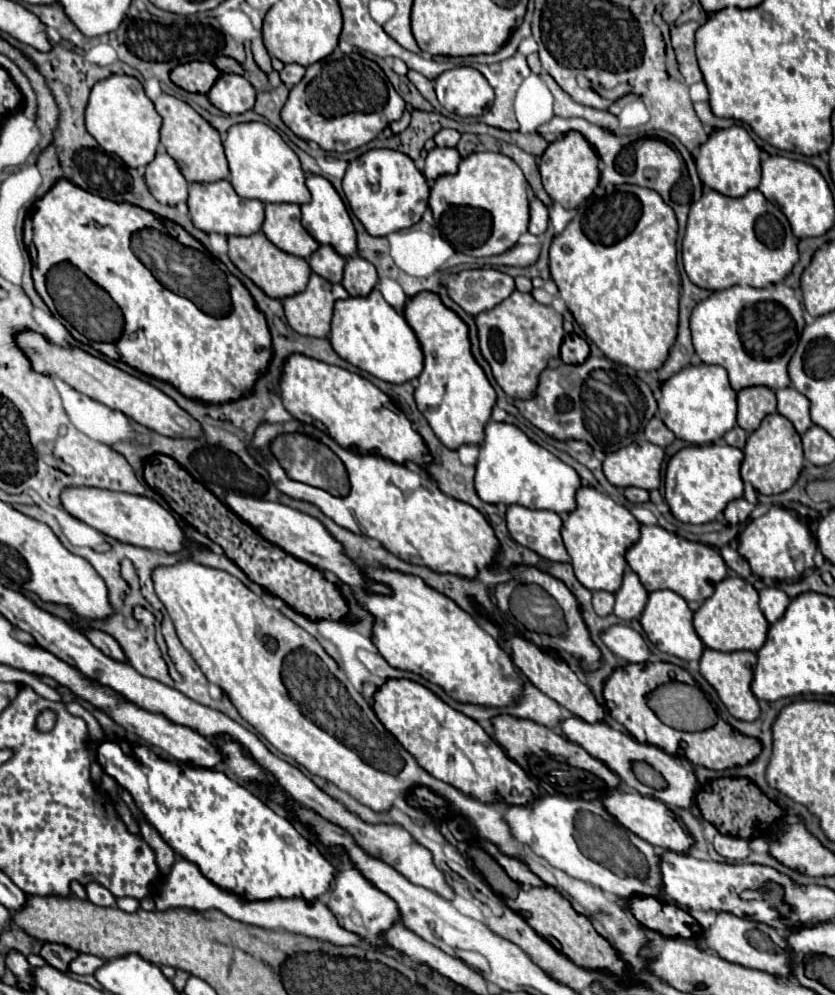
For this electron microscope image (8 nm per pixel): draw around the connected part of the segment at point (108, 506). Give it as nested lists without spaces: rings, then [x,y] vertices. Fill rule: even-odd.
[[[66,487],[60,493],[60,501],[66,513],[120,543],[130,543],[166,553],[176,553],[184,547],[184,533],[178,527],[174,515],[148,497],[98,487]]]

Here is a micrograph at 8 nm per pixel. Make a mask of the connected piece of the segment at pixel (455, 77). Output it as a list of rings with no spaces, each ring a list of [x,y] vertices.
[[[472,67],[444,71],[434,81],[442,107],[460,117],[478,117],[492,105],[492,87],[484,75]]]

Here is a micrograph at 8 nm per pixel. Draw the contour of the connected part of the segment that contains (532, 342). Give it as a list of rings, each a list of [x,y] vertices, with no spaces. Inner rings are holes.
[[[514,291],[496,307],[478,313],[476,317],[480,353],[488,361],[496,383],[510,399],[530,399],[536,389],[540,371],[548,367],[552,357],[560,355],[564,337],[562,315],[548,305],[540,305],[530,293]]]

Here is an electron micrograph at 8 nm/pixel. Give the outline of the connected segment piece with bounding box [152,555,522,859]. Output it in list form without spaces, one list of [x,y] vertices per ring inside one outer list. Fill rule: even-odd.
[[[186,555],[176,565],[156,567],[152,571],[152,581],[154,591],[164,603],[182,645],[204,671],[208,681],[220,687],[238,709],[242,719],[248,721],[262,737],[266,737],[280,753],[292,757],[312,775],[324,777],[342,791],[348,791],[354,799],[372,807],[374,811],[390,809],[398,799],[404,799],[406,793],[416,787],[416,783],[428,783],[428,787],[436,787],[440,795],[452,799],[452,811],[464,817],[476,829],[478,837],[492,841],[506,855],[522,859],[516,851],[512,835],[508,835],[508,827],[504,827],[504,819],[500,819],[498,803],[482,803],[480,799],[466,795],[460,789],[426,773],[392,737],[392,733],[384,729],[370,703],[354,689],[344,671],[334,667],[336,661],[320,647],[318,639],[284,617],[278,609],[268,607],[262,597],[250,591],[240,579],[222,569],[200,565],[192,561],[190,555]]]

